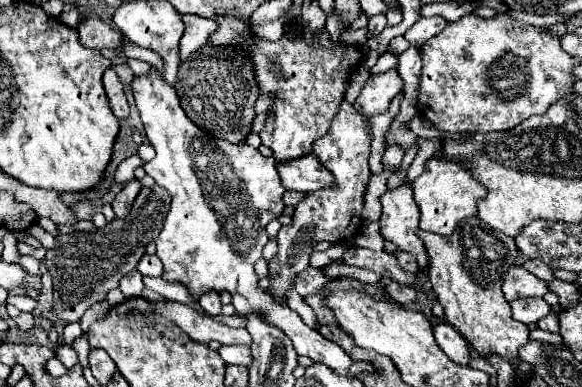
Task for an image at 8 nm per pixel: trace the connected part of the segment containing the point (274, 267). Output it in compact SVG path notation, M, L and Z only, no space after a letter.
M343 101L327 135L313 143L313 155L319 159L319 163L323 163L333 173L335 183L331 187L325 187L323 191L307 193L295 205L291 223L281 227L277 235L279 251L273 259L269 259L269 275L267 275L271 281L267 293L275 299L275 303L287 305L285 293L293 289L297 275L309 267L309 257L317 241L343 243L343 241L355 239L361 233L363 229L361 211L363 211L367 183L371 177L369 147L371 147L371 133L367 131L363 115L359 115L353 105Z

